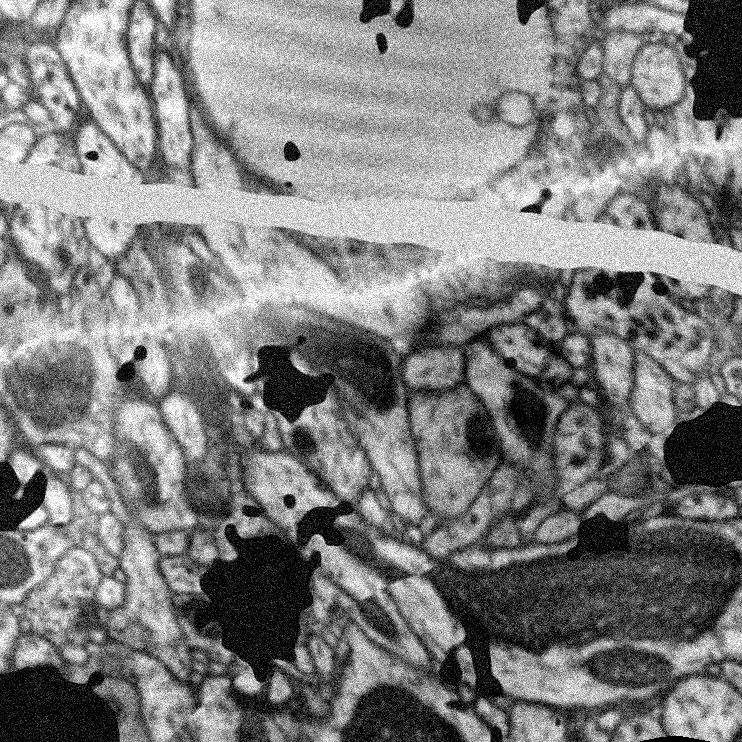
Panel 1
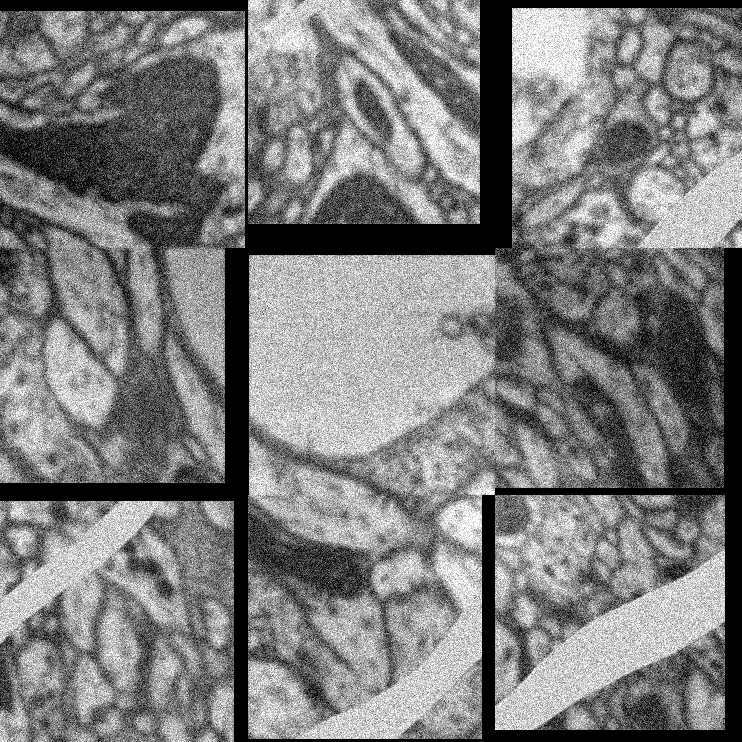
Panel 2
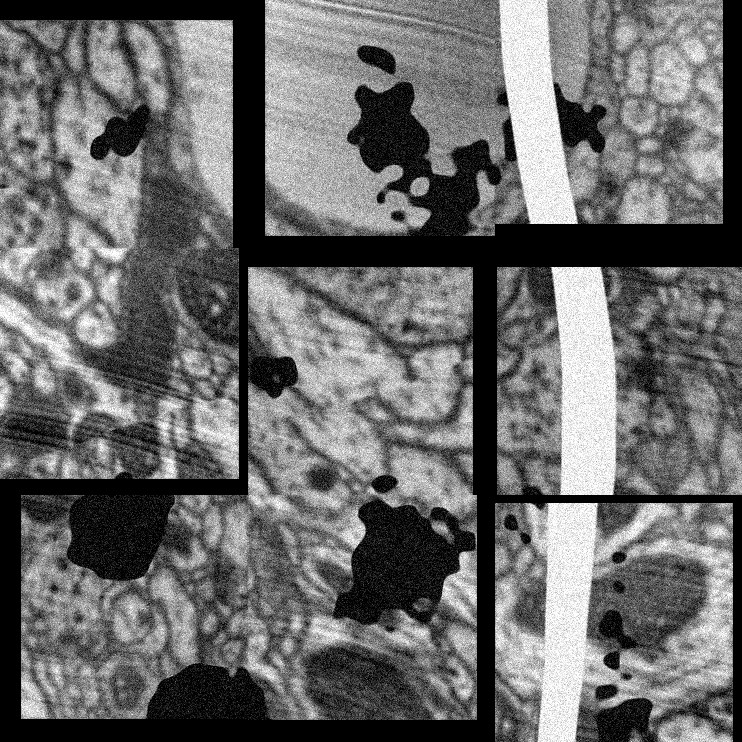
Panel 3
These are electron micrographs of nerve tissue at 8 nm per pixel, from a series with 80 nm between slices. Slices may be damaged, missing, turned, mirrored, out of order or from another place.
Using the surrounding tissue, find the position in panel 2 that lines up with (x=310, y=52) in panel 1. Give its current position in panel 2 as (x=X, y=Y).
(x=295, y=272)

